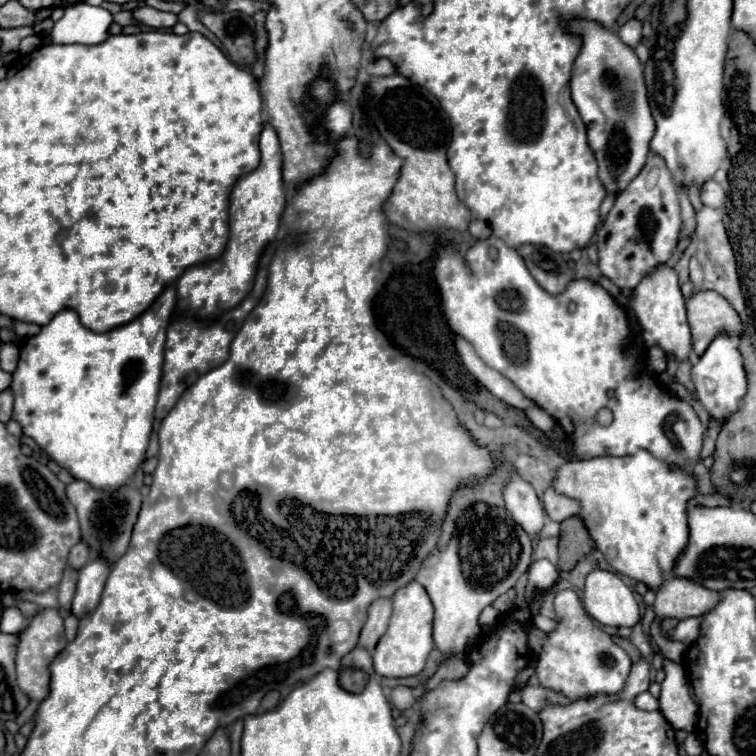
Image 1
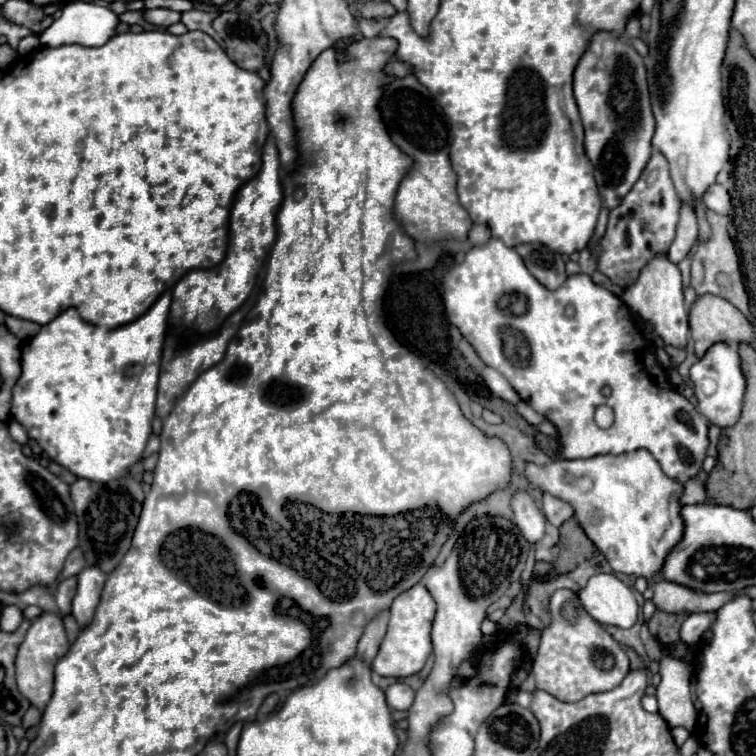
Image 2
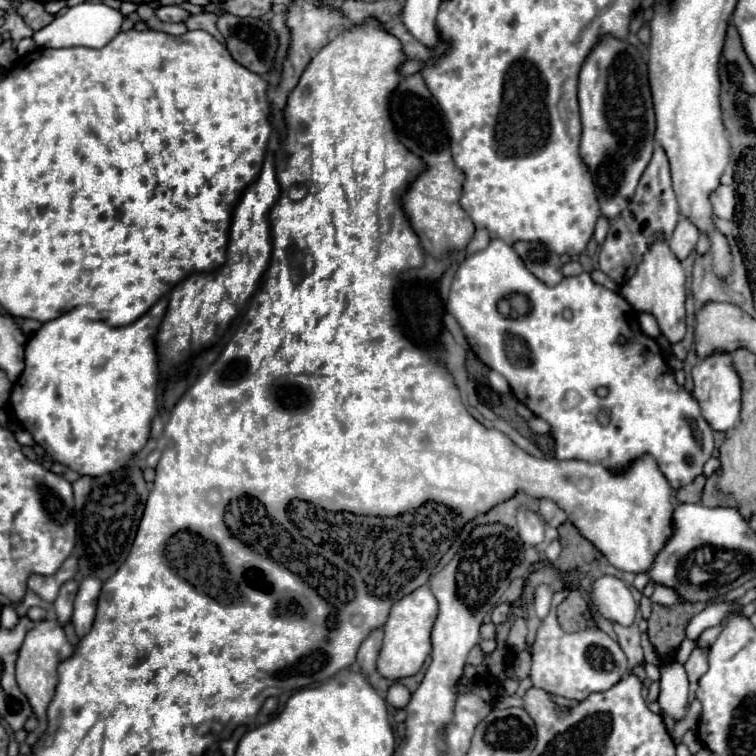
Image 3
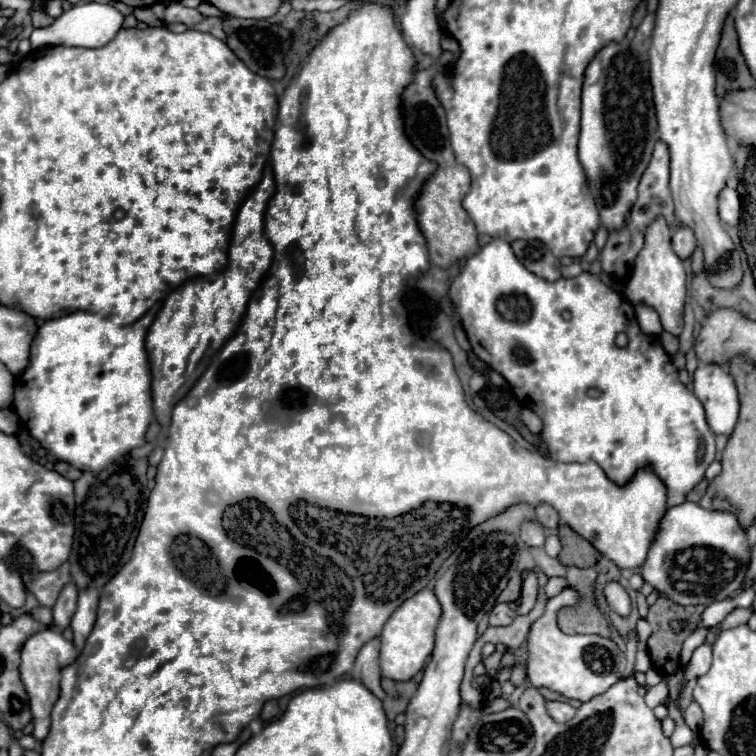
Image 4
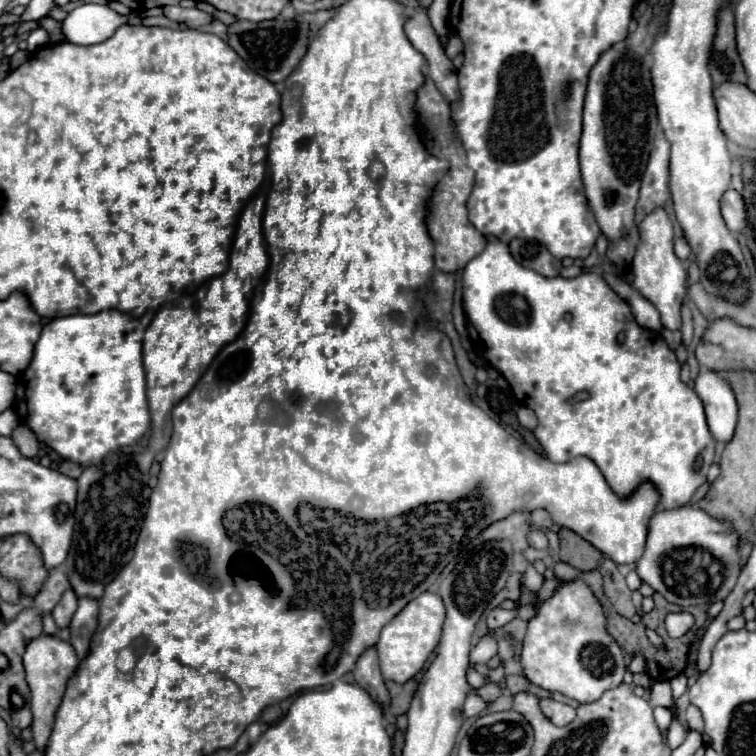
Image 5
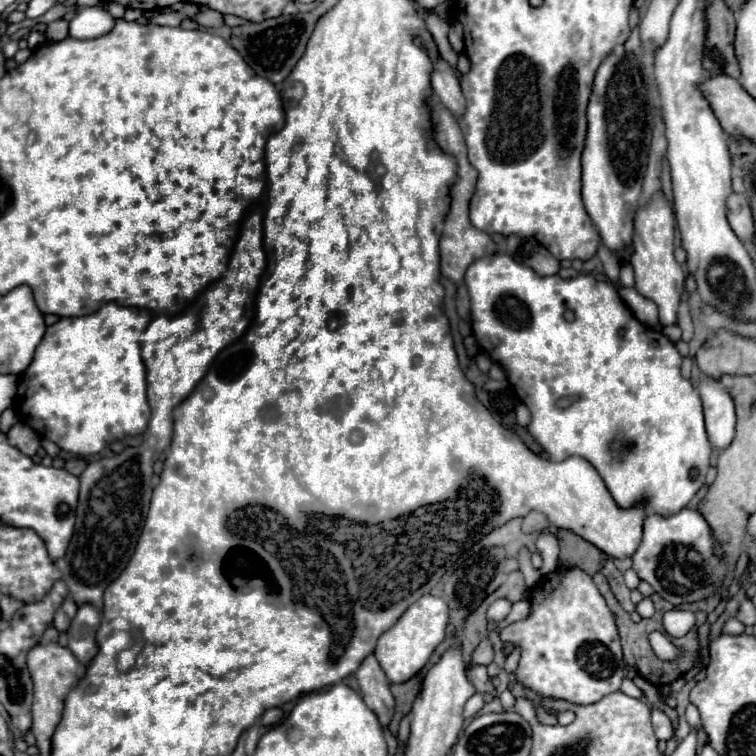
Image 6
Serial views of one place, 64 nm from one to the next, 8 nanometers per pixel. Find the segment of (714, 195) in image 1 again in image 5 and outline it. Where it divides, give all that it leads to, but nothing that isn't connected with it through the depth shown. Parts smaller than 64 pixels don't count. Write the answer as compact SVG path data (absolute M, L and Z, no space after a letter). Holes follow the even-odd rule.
M732 188L726 190L720 206L722 206L722 218L732 232L740 232L746 228L746 210L744 210L744 200L740 192Z

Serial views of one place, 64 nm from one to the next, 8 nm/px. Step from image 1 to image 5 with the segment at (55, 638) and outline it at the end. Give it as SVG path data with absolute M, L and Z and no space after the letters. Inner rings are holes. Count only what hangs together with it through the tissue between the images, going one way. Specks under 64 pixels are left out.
M42 634L42 636L34 638L34 640L30 640L22 660L24 660L24 670L26 670L26 682L28 682L30 692L32 692L34 744L42 752L48 738L50 738L50 732L52 732L52 726L54 726L54 712L56 712L56 708L60 704L66 682L72 676L72 672L76 670L80 660L78 660L78 656L76 656L70 642L60 640L58 636L48 636L48 634Z

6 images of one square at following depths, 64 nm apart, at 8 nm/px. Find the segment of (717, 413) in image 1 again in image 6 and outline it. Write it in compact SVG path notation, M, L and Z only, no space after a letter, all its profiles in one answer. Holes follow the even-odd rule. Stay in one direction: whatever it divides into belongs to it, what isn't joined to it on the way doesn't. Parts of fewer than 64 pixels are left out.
M704 376L698 384L698 392L704 404L704 420L710 442L716 448L726 448L734 438L736 412L732 396L722 388L716 378Z

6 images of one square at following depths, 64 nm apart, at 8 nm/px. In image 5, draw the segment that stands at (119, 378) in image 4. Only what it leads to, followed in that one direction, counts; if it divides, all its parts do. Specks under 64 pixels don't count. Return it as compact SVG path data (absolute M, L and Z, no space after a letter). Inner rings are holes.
M104 310L92 316L72 314L54 318L42 328L40 340L34 346L30 368L26 368L18 378L22 392L18 394L16 388L16 412L36 438L64 460L72 460L80 466L98 466L106 456L118 454L124 446L138 444L150 428L152 420L146 396L142 338L154 314L154 310L148 310L140 318L130 318L118 310Z

